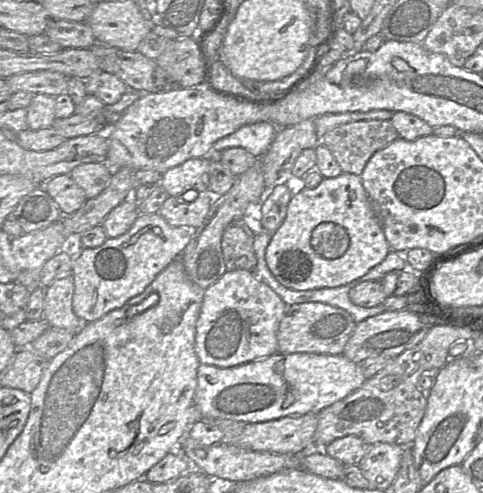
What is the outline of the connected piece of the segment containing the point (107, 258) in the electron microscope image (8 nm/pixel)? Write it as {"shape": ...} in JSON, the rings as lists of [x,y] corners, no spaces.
{"shape":[[[159,213],[140,214],[125,234],[108,238],[99,247],[85,248],[71,269],[74,279],[72,308],[81,319],[81,325],[101,319],[141,294],[159,273],[180,258],[196,229],[170,226]]]}

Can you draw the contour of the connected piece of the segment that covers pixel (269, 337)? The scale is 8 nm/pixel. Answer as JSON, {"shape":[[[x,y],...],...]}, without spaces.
{"shape":[[[227,271],[204,293],[195,338],[200,363],[229,368],[277,353],[277,332],[286,306],[280,296],[252,272]]]}

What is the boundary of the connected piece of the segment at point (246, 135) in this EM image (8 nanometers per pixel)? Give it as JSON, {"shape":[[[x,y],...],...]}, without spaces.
{"shape":[[[269,122],[247,124],[216,141],[213,149],[222,152],[227,148],[241,147],[256,158],[261,158],[274,140],[277,130]]]}

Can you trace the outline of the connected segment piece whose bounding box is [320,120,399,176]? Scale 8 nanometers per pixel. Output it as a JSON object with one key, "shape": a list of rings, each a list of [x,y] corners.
{"shape":[[[366,120],[337,126],[328,131],[320,143],[330,150],[342,172],[360,176],[369,159],[398,137],[398,132],[390,120]]]}

